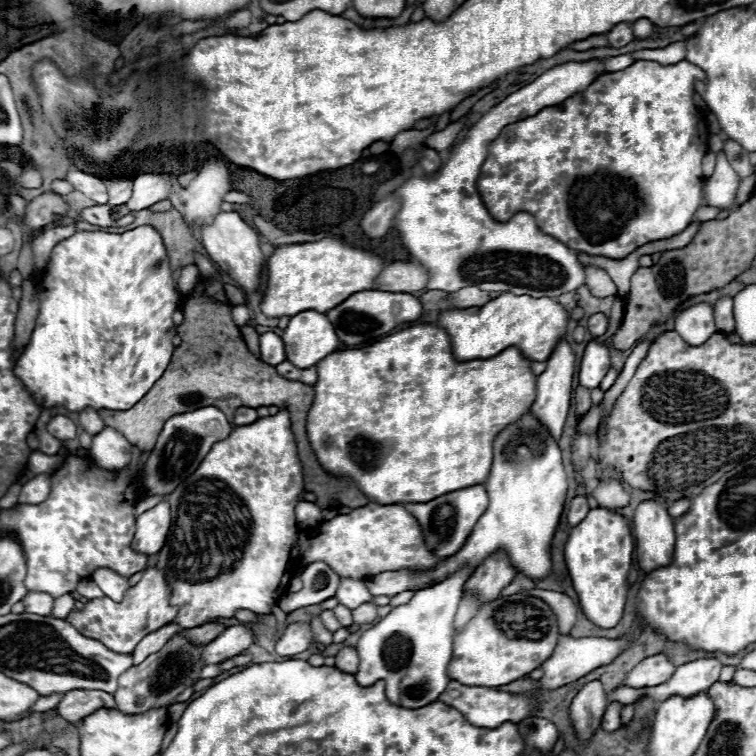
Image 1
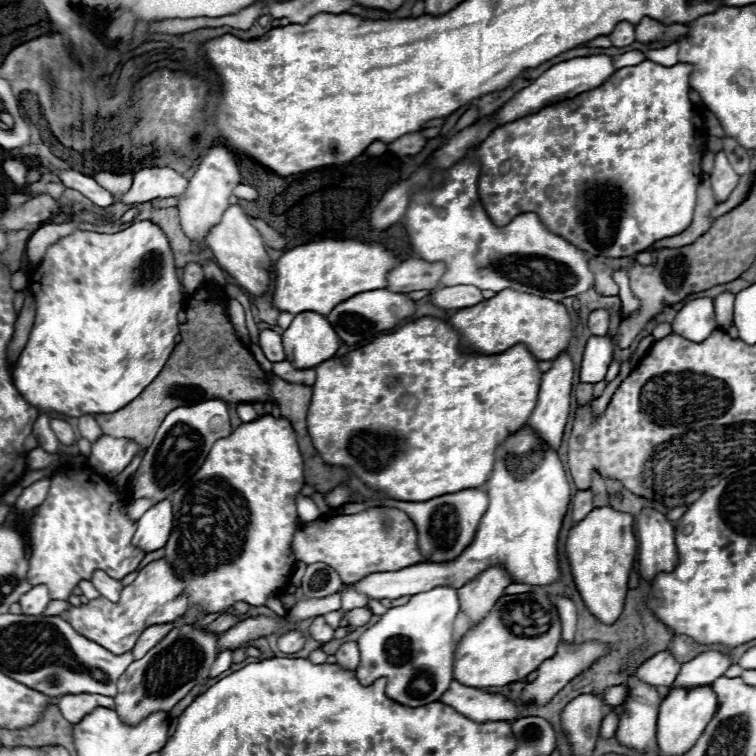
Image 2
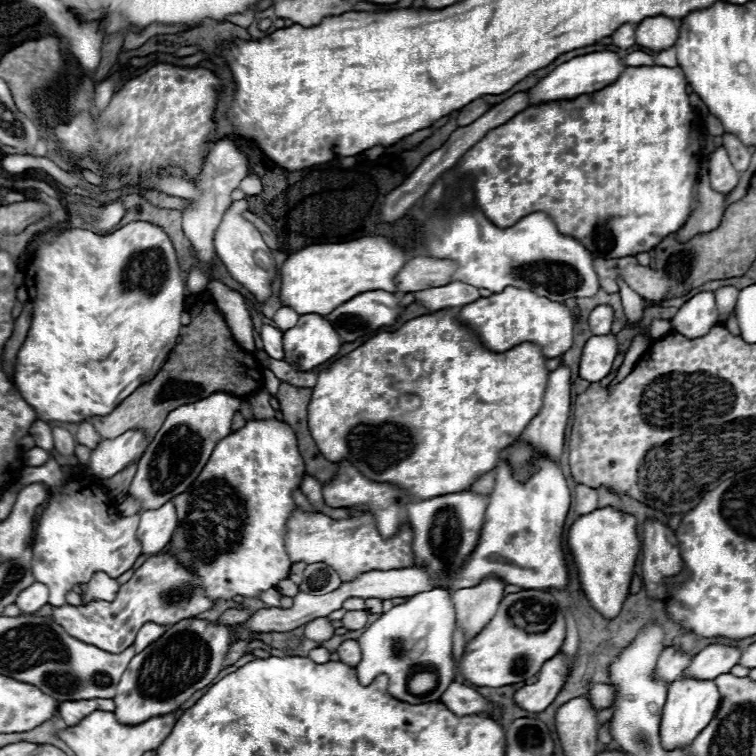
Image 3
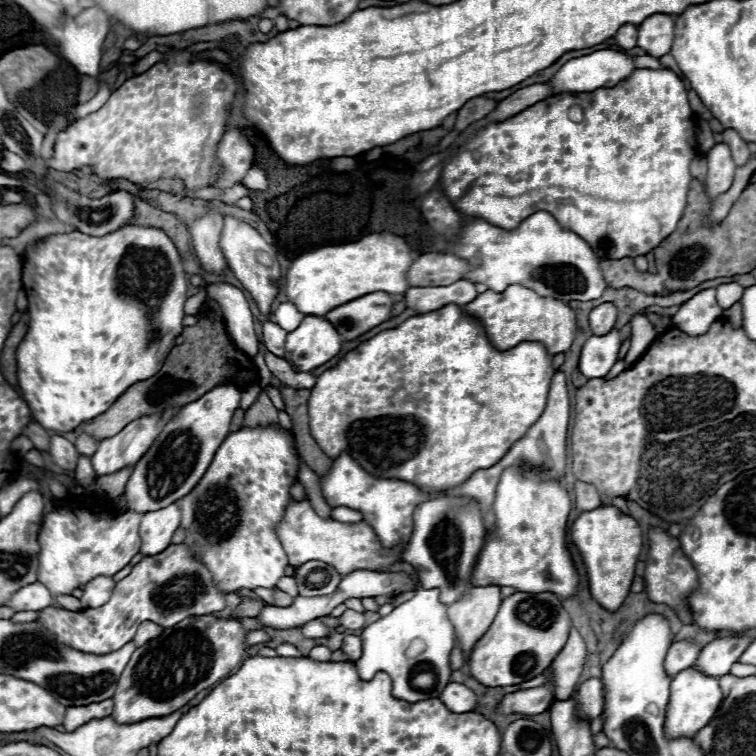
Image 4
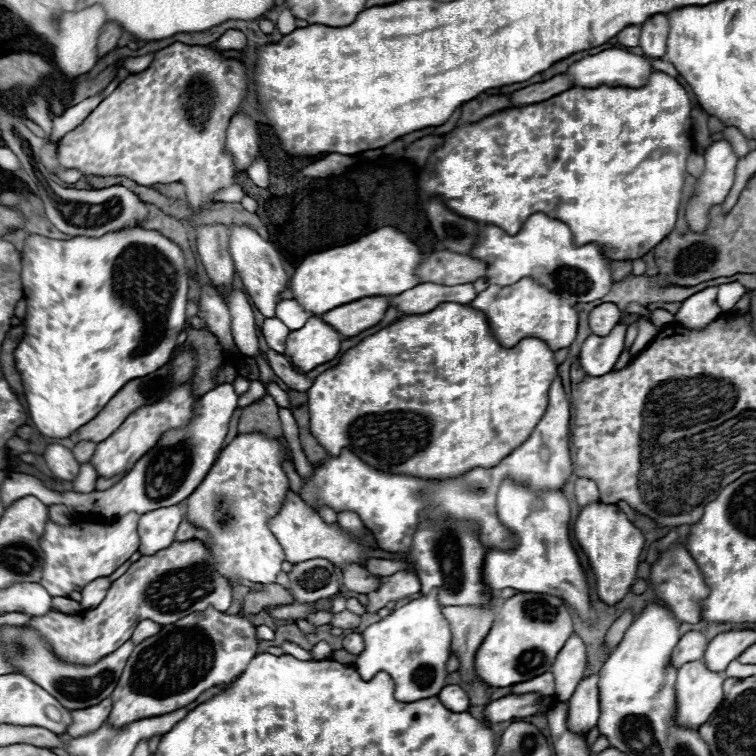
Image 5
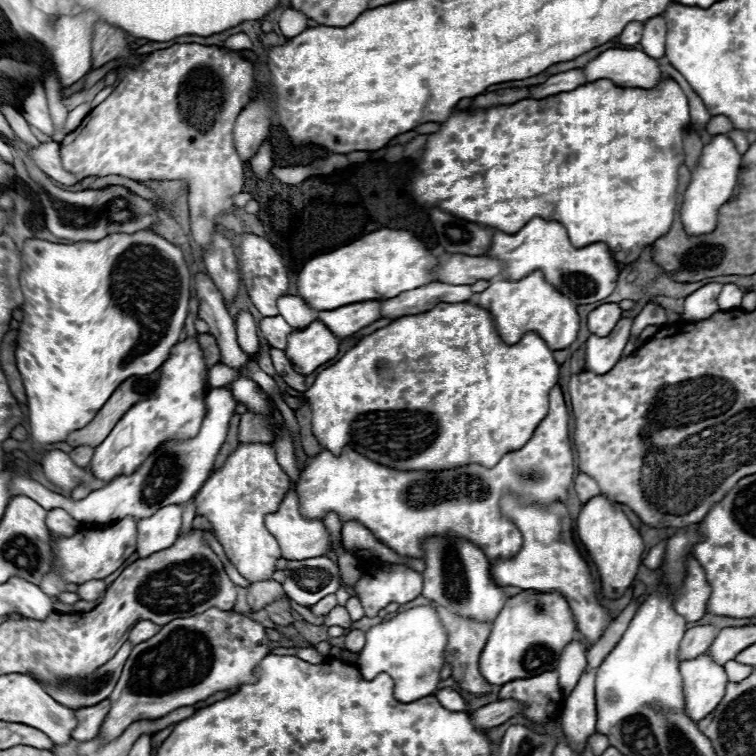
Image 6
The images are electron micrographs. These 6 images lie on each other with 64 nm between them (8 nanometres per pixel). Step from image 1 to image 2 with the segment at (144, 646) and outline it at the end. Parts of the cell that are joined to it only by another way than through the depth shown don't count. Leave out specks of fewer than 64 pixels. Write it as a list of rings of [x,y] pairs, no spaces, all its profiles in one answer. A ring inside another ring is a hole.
[[[170,622],[170,624],[154,624],[154,626],[148,626],[148,628],[140,634],[136,646],[132,648],[134,658],[138,660],[138,656],[144,656],[154,644],[158,644],[158,640],[162,640],[162,636],[166,636],[166,632],[170,632],[170,628],[174,628],[174,622]]]

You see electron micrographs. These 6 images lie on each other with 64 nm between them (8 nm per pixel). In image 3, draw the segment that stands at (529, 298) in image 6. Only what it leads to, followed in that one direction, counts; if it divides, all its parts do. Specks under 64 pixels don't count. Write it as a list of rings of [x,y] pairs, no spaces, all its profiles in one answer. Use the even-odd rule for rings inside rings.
[[[508,286],[500,294],[490,294],[478,298],[472,304],[466,304],[458,312],[458,320],[470,326],[482,344],[492,352],[506,352],[522,342],[532,342],[542,348],[546,358],[562,356],[572,346],[574,336],[574,318],[572,312],[562,302],[552,302],[530,290]]]

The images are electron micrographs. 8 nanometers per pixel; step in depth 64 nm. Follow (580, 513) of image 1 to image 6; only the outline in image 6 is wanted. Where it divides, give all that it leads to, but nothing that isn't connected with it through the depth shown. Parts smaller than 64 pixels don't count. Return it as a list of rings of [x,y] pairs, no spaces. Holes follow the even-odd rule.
[[[582,472],[576,476],[574,486],[576,486],[576,494],[578,494],[578,498],[580,498],[582,504],[586,504],[592,496],[598,496],[600,494],[600,488],[598,488],[596,480],[590,478],[588,474],[582,474]]]

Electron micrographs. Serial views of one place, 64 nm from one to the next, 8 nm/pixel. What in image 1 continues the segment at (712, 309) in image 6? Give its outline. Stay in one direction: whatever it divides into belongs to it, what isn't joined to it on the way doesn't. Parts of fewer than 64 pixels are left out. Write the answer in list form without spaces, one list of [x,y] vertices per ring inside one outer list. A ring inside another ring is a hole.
[[[702,302],[702,304],[694,304],[686,310],[682,310],[676,316],[674,330],[692,346],[704,344],[714,332],[718,332],[718,328],[714,326],[712,306]]]

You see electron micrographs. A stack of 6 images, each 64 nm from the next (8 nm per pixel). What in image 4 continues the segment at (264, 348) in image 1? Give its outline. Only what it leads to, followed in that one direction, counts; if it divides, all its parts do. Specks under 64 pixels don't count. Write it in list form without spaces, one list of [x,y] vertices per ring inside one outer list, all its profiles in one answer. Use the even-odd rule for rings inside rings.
[[[264,322],[262,324],[262,334],[264,334],[264,344],[268,352],[276,356],[284,356],[284,340],[286,340],[286,330],[280,328],[276,322]]]

